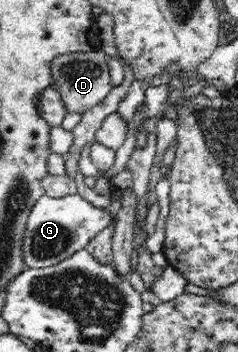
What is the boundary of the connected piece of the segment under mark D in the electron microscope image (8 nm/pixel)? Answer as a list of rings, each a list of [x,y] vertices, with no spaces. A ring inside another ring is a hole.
[[[99,48],[89,52],[64,53],[51,60],[53,88],[59,92],[68,114],[83,115],[110,95],[113,88],[107,60],[108,55]]]

